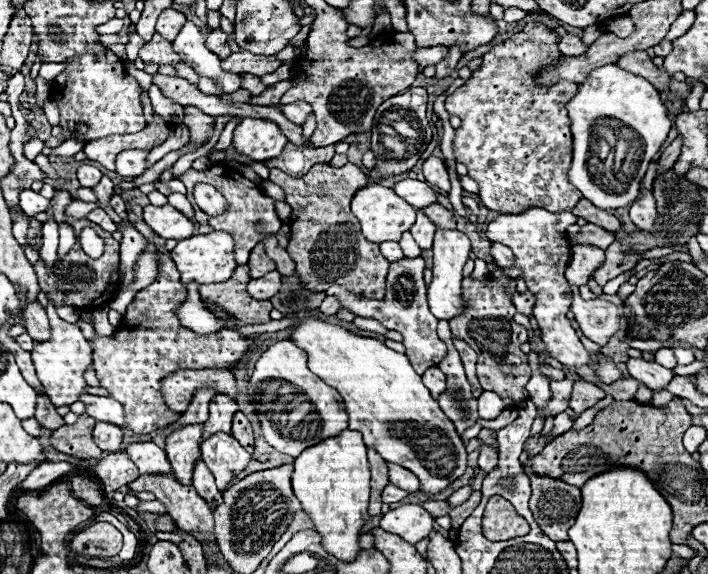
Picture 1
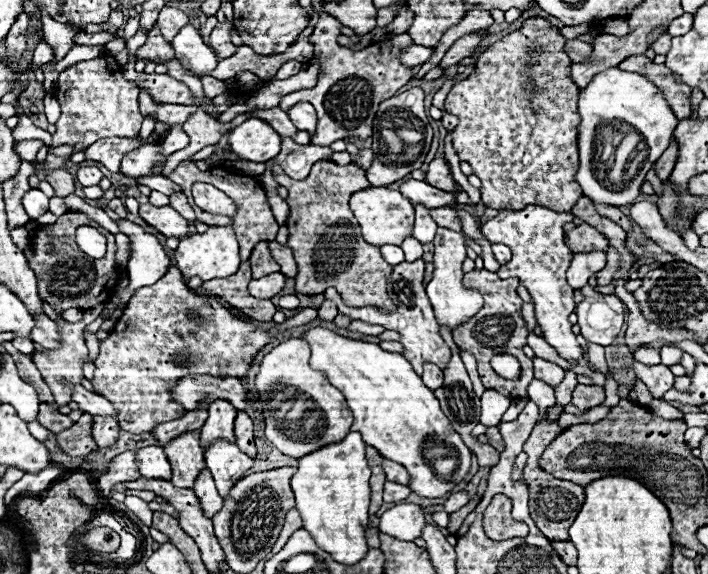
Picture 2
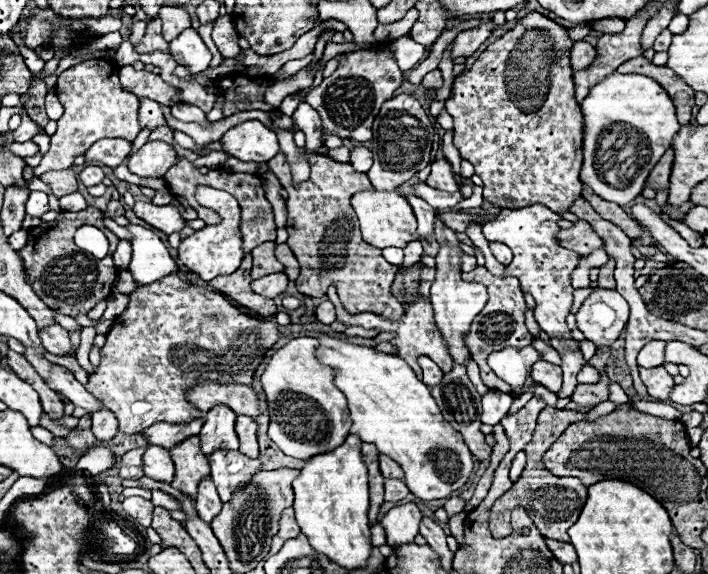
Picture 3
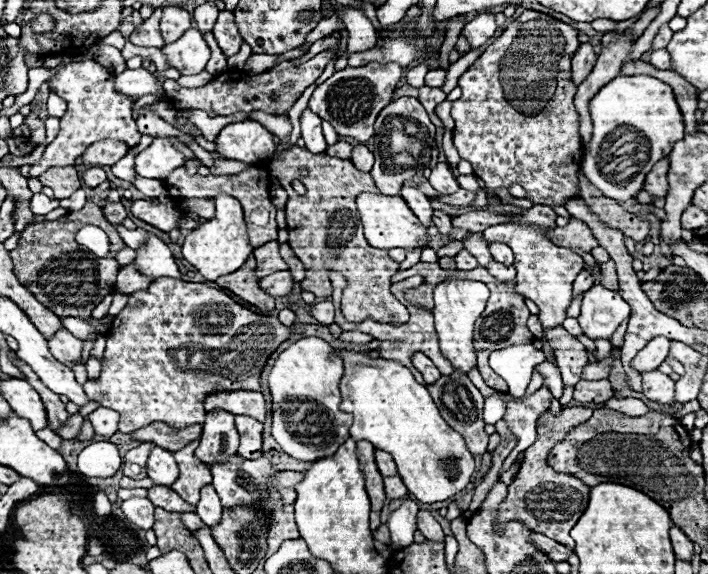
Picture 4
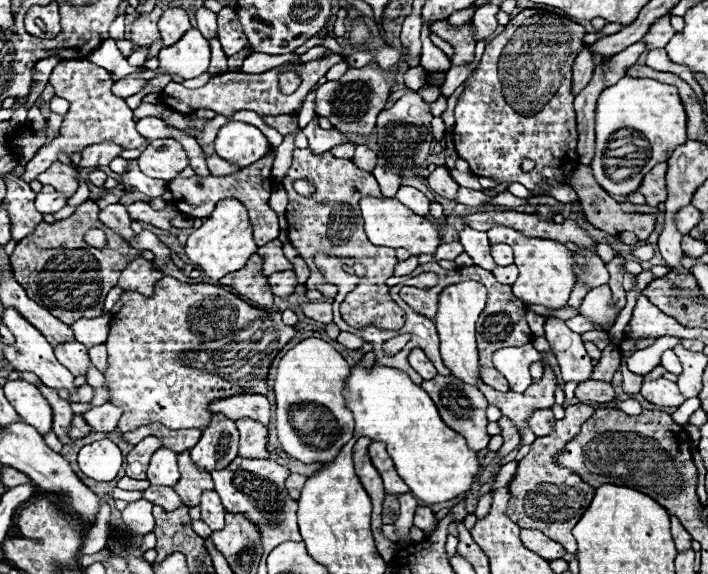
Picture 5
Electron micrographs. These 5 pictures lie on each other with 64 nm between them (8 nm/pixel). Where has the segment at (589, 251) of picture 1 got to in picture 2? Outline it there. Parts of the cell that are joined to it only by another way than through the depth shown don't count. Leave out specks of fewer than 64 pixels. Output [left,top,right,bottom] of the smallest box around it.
[566,250,606,288]

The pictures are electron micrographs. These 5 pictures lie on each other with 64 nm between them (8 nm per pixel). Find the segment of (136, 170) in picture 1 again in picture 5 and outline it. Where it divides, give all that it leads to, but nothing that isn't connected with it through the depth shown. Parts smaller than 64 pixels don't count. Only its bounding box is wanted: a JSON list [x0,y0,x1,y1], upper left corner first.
[138,138,188,182]

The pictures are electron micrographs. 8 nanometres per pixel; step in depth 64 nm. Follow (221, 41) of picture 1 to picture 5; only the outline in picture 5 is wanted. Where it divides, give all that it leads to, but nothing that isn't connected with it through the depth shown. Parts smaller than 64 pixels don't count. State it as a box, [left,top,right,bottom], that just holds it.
[218,8,248,56]

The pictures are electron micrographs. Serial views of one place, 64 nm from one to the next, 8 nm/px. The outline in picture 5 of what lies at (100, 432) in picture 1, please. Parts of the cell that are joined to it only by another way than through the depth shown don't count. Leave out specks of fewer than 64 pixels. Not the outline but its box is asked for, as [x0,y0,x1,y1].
[84,404,122,432]

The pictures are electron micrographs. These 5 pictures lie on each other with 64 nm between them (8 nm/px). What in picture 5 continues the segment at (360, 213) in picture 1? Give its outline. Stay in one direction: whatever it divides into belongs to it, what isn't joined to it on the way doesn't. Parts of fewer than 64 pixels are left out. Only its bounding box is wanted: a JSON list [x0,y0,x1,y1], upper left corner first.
[360,196,440,256]

